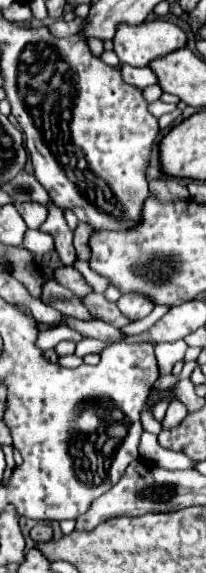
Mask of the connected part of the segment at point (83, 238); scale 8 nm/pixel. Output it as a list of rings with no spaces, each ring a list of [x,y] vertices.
[[[79,221],[79,225],[77,225],[77,229],[73,231],[73,235],[75,235],[75,251],[77,251],[77,257],[79,259],[83,259],[83,261],[89,261],[89,257],[91,257],[91,251],[89,251],[89,235],[91,235],[91,227],[87,225],[87,223],[81,223]]]

